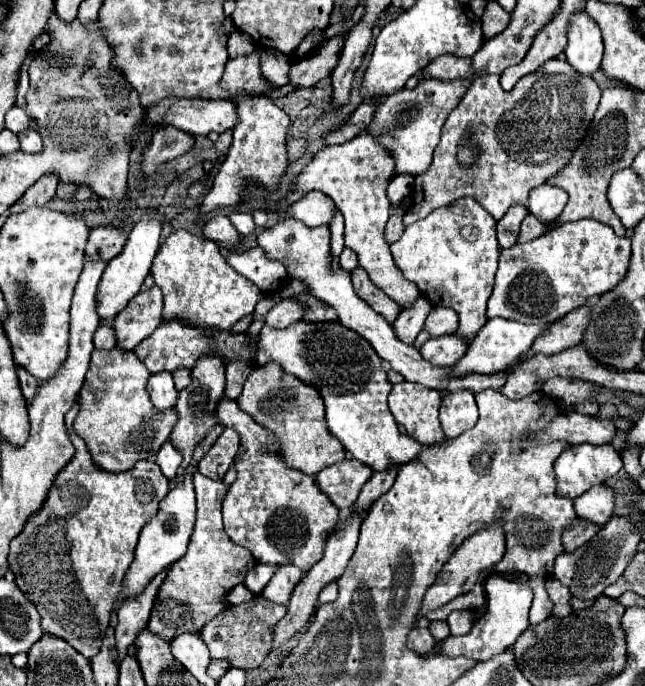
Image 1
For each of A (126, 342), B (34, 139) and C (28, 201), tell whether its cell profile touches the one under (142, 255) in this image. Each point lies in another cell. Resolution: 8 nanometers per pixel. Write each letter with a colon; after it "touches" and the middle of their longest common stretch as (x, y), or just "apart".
A: touches (128, 303)
B: apart
C: apart

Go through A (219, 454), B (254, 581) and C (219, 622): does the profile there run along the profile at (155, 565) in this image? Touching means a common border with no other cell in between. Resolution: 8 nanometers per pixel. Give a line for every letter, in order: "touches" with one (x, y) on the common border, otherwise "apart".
A: touches (209, 448)
B: apart
C: apart

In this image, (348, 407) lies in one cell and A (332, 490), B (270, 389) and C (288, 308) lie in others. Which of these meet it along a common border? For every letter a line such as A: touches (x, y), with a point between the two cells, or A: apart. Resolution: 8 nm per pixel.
A: touches (361, 462)
B: touches (316, 390)
C: touches (284, 327)

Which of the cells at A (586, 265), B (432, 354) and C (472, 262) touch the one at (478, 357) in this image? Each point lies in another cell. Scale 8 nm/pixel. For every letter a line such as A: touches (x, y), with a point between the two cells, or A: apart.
A: touches (517, 320)
B: touches (463, 354)
C: touches (479, 330)

